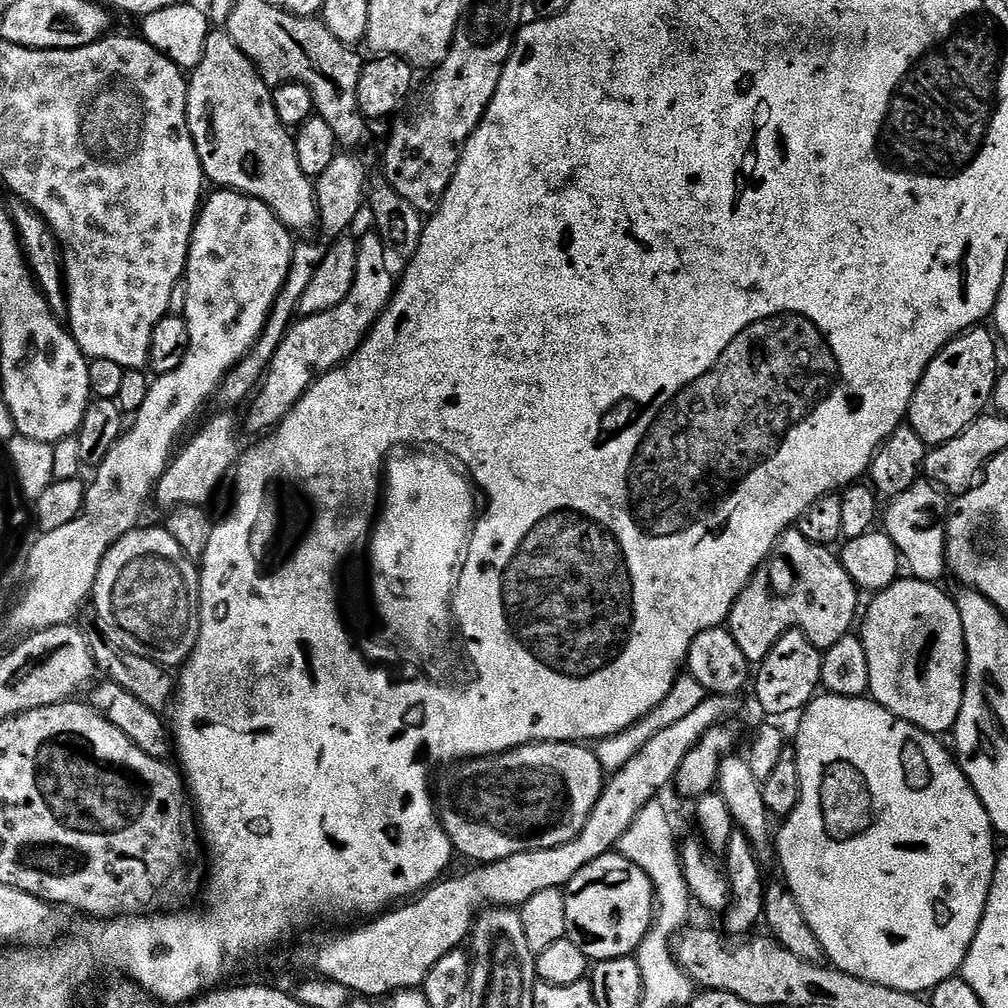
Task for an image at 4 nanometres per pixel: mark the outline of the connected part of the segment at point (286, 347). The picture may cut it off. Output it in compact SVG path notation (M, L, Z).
M371 231L359 237L356 281L346 299L334 306L334 310L297 319L284 336L253 399L254 406L248 416L250 431L262 434L279 426L315 380L348 363L387 310L398 288L398 280L395 275L392 277L392 268L388 265L390 252L385 241L379 231Z

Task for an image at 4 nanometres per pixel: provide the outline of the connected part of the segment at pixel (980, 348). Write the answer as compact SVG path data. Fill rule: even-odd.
M977 326L967 332L962 336L956 337L955 340L952 340L943 348L940 353L936 355L930 362L930 366L924 372L924 376L920 379L920 385L916 387L916 393L914 394L914 398L912 399L912 405L908 408L908 415L906 417L907 423L912 425L912 428L915 429L916 433L920 438L922 438L922 442L929 446L935 446L937 444L945 444L946 442L950 442L950 438L958 438L958 434L962 434L962 430L966 430L973 422L976 421L979 416L985 415L986 409L984 408L993 403L994 393L996 390L996 381L998 379L998 367L996 368L996 344L998 345L998 340L995 335L991 331L987 332L987 327Z

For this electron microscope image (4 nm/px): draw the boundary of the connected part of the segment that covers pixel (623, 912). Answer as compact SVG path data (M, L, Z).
M619 854L603 856L578 870L566 886L564 897L568 936L592 962L632 956L654 923L654 893L650 878L634 866L634 862Z

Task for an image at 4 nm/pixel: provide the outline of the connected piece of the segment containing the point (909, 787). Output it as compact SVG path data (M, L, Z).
M820 694L804 709L799 720L800 733L796 736L794 755L800 771L800 801L792 815L783 821L784 829L780 832L780 864L788 879L786 887L798 906L802 906L810 930L818 934L818 942L822 942L831 967L866 982L878 982L878 986L888 986L890 990L931 993L933 988L953 979L963 969L966 954L984 917L998 859L998 833L990 822L990 814L986 814L986 806L982 806L955 755L944 749L939 735L923 732L918 726L890 714L890 710L871 698Z

